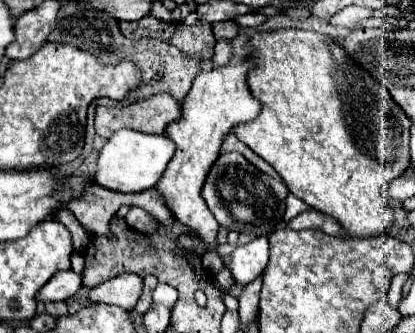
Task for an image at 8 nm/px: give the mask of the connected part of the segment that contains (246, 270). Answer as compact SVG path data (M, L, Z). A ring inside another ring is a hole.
M258 237L246 245L240 245L230 255L230 271L240 285L254 281L268 265L268 239Z

